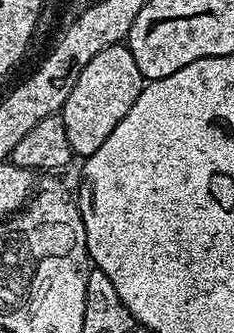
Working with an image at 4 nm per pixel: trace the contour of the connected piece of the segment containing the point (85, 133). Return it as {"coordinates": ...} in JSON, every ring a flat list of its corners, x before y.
{"coordinates":[[124,43,98,51,98,55,82,67,82,75,78,75,78,83,74,83,74,91,70,91,70,99,66,99,62,110,66,136,70,138,70,147,77,158,94,155,94,151,106,143,110,131,114,131,114,127,122,123,126,111,134,107,145,84,146,78,138,71,138,63,134,63,134,55]]}

